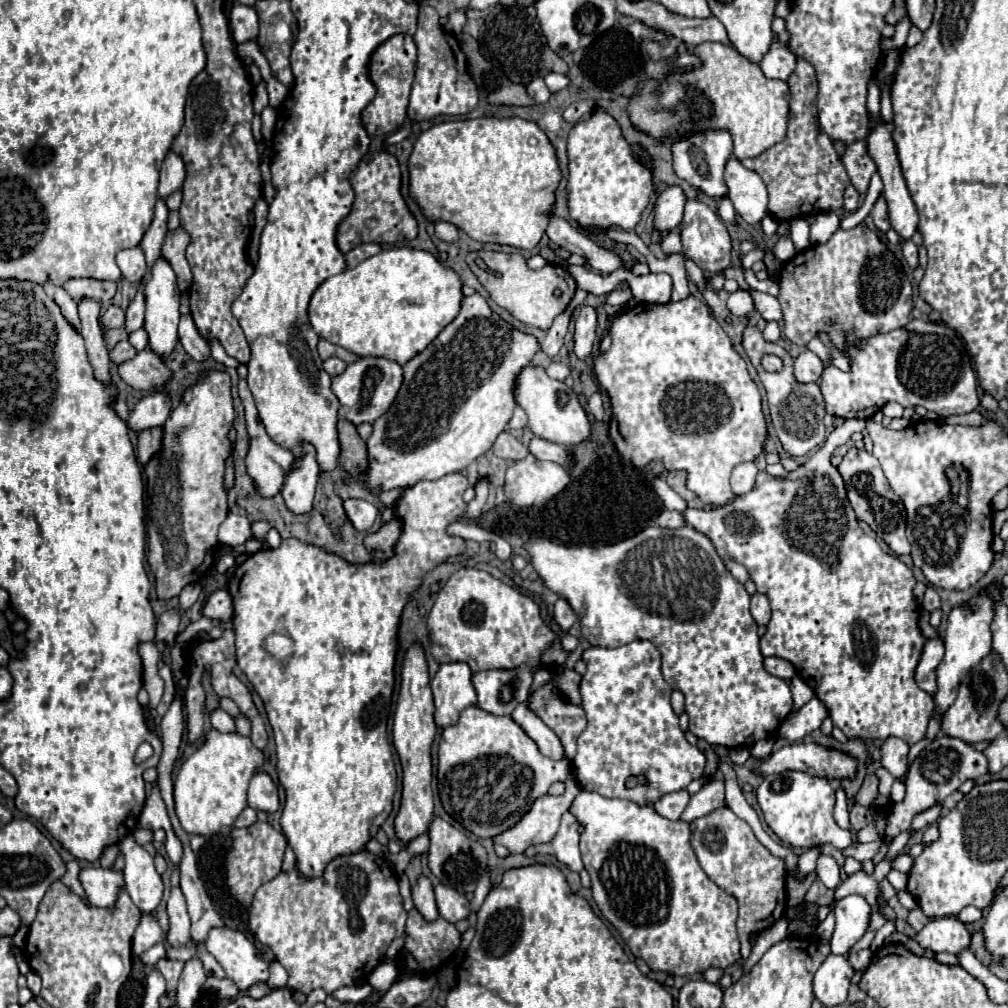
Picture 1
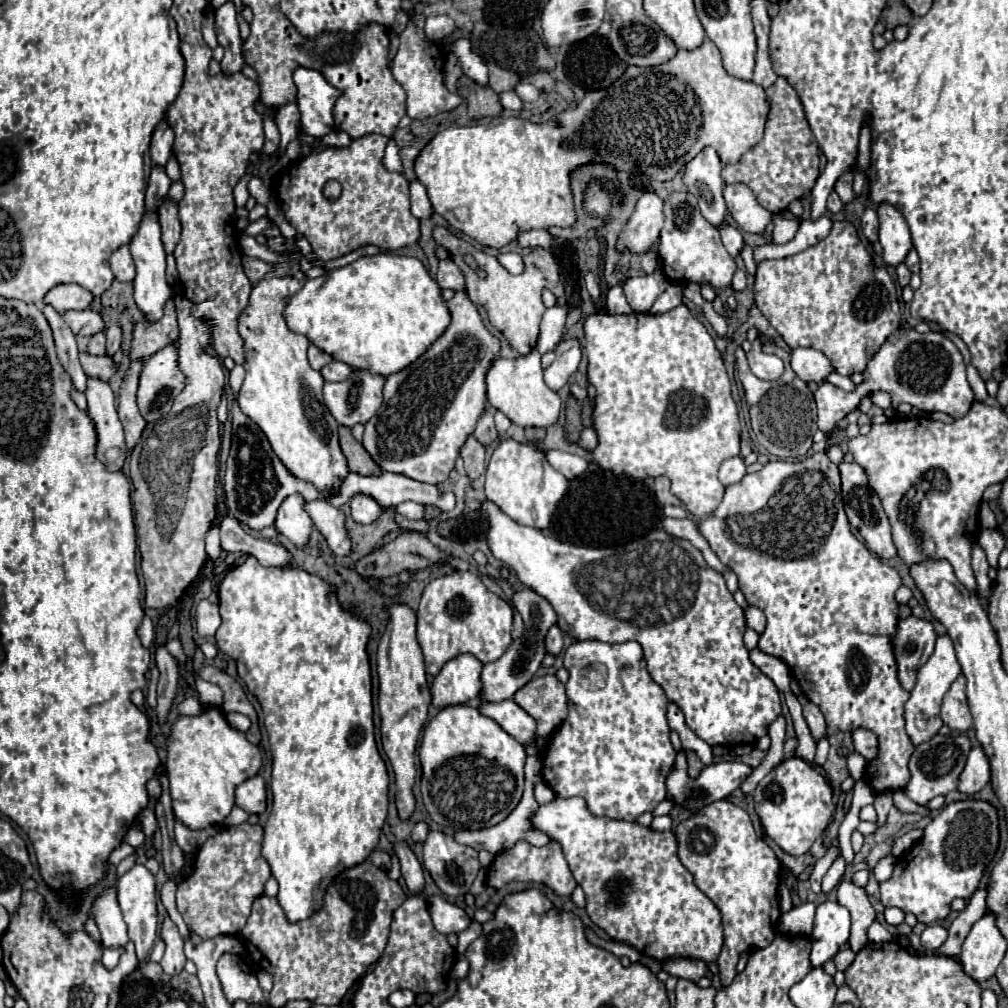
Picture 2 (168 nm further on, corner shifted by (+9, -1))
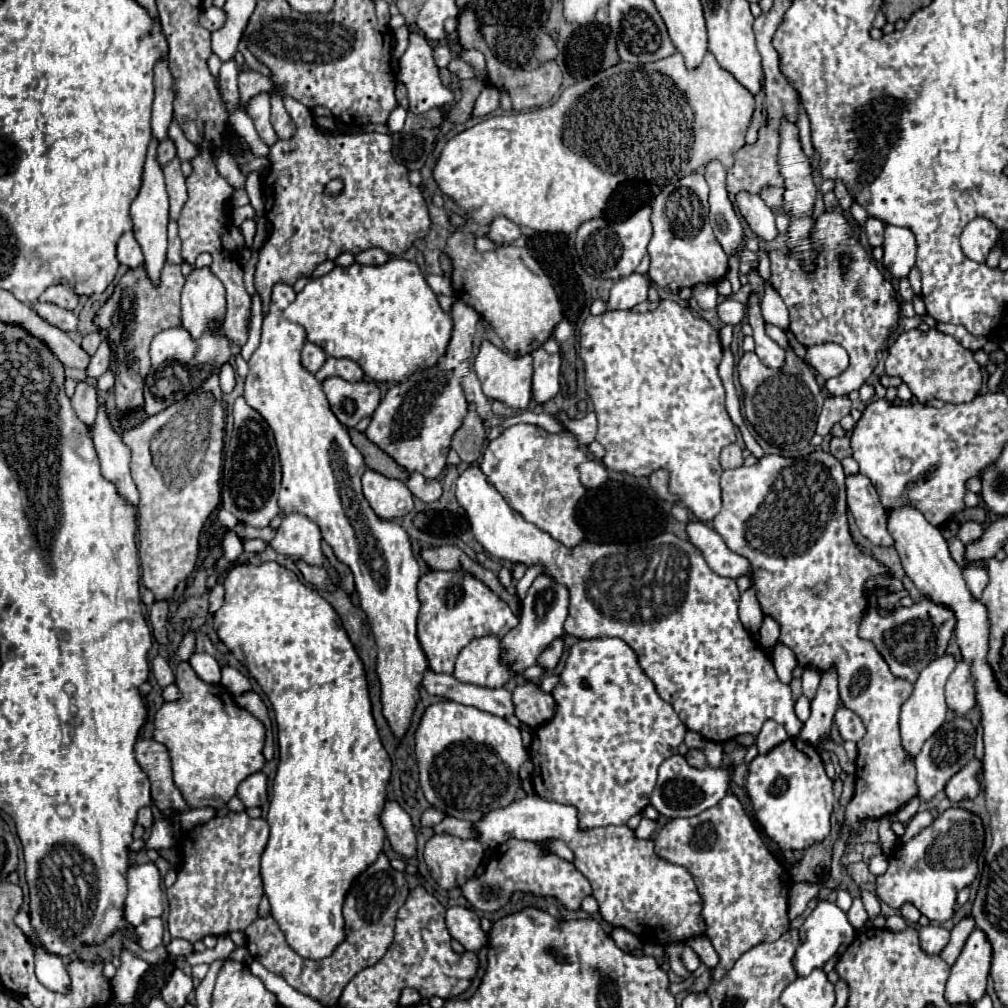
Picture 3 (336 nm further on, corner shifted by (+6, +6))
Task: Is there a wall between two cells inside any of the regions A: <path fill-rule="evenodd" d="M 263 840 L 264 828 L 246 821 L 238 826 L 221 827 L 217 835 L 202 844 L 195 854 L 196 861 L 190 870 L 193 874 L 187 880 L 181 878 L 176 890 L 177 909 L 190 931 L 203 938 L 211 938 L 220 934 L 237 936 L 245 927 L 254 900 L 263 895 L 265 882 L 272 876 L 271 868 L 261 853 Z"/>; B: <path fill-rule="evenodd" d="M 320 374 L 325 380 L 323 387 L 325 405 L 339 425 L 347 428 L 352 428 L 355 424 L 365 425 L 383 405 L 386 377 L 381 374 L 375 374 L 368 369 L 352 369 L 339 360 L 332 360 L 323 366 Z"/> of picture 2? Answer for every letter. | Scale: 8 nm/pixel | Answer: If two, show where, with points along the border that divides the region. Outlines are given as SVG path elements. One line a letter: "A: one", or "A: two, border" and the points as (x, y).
A: one
B: two, border (352, 369), (345, 378), (338, 381), (325, 381)

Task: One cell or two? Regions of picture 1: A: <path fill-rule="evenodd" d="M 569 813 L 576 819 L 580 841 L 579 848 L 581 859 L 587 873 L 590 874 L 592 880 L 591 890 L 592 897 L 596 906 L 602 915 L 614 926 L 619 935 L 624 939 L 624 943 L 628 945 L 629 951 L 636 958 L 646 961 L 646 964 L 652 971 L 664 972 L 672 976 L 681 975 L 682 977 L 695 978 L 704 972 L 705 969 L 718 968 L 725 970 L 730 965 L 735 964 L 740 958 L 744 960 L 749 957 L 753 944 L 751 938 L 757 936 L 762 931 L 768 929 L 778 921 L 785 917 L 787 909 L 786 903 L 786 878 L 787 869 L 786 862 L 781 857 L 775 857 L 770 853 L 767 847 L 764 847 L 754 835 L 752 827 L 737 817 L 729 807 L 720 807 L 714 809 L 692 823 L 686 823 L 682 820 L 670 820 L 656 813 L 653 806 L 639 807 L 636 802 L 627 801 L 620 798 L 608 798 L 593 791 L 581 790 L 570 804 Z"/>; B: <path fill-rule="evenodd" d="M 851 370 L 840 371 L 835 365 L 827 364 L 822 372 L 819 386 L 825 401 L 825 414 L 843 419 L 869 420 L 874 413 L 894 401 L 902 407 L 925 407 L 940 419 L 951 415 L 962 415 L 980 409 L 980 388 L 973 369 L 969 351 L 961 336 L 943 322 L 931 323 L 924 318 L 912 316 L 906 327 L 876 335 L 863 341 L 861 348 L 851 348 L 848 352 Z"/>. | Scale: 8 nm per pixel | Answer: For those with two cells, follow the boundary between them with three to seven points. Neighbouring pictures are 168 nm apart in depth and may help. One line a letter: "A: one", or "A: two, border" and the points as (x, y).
A: two, border (689, 823), (690, 846), (699, 866), (737, 902), (736, 932), (741, 957)
B: one

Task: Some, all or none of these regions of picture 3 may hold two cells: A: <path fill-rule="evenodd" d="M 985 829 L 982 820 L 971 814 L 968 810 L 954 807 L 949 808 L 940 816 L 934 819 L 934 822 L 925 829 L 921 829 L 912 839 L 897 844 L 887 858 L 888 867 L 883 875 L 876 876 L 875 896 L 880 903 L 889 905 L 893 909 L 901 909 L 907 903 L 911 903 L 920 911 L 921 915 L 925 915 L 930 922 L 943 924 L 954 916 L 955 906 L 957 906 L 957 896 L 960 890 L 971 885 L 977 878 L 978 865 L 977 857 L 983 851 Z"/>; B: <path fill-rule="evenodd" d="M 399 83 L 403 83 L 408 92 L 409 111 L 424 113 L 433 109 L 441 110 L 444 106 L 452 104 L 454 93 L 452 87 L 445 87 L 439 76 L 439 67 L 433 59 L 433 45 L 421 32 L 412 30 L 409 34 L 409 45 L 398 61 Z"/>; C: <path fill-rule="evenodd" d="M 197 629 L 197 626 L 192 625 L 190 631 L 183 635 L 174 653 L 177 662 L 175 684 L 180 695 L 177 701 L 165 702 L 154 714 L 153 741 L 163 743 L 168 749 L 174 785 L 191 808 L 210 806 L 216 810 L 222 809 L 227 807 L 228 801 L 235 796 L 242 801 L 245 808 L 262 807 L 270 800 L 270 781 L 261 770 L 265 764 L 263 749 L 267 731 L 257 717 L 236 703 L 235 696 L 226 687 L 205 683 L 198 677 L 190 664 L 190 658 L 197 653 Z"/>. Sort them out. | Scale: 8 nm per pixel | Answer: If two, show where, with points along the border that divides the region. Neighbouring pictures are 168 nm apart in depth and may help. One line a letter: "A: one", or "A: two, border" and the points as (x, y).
A: one
B: one
C: two, border (260, 770), (252, 772), (236, 788), (237, 795)

